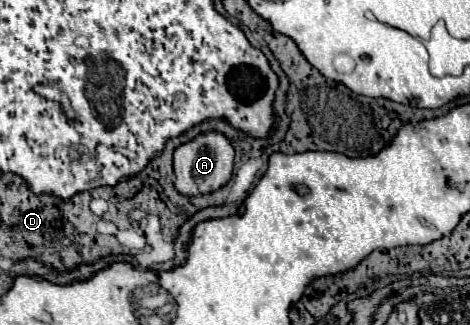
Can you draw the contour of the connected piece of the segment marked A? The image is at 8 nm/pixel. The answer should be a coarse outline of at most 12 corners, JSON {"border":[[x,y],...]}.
{"border":[[218,133],[174,151],[174,187],[206,195],[232,177],[234,149]]}

